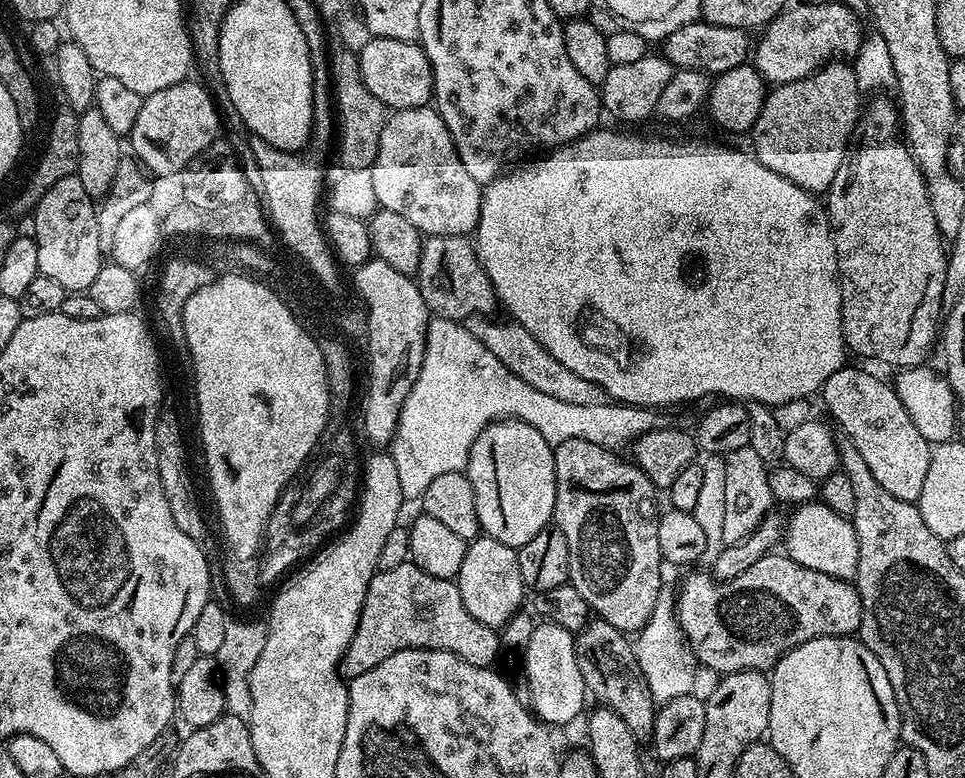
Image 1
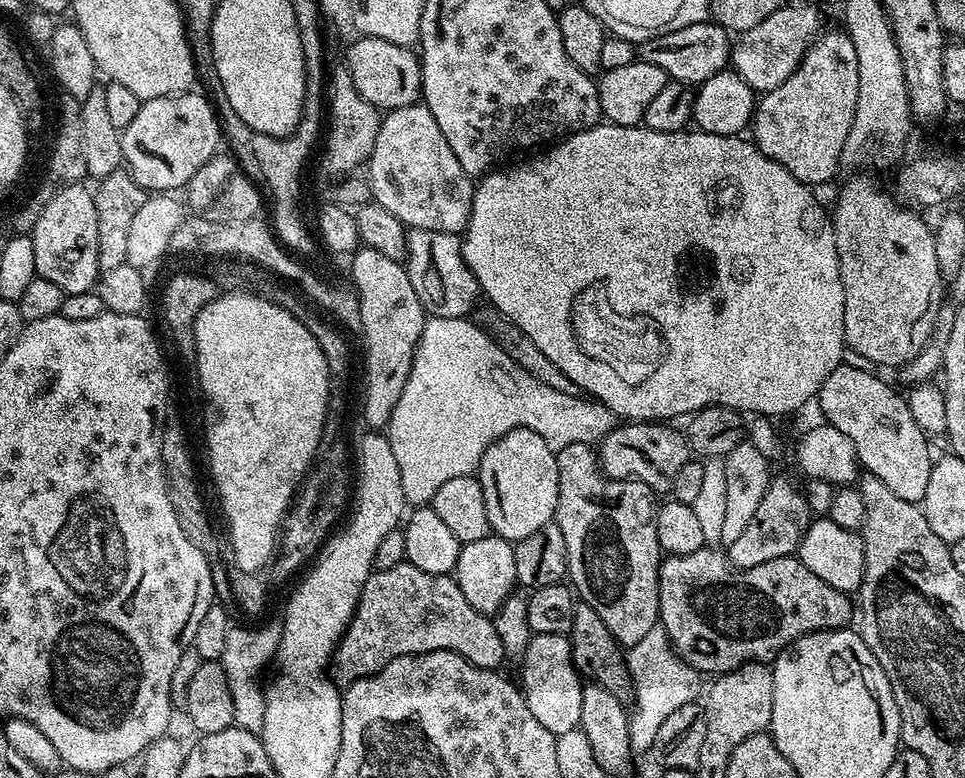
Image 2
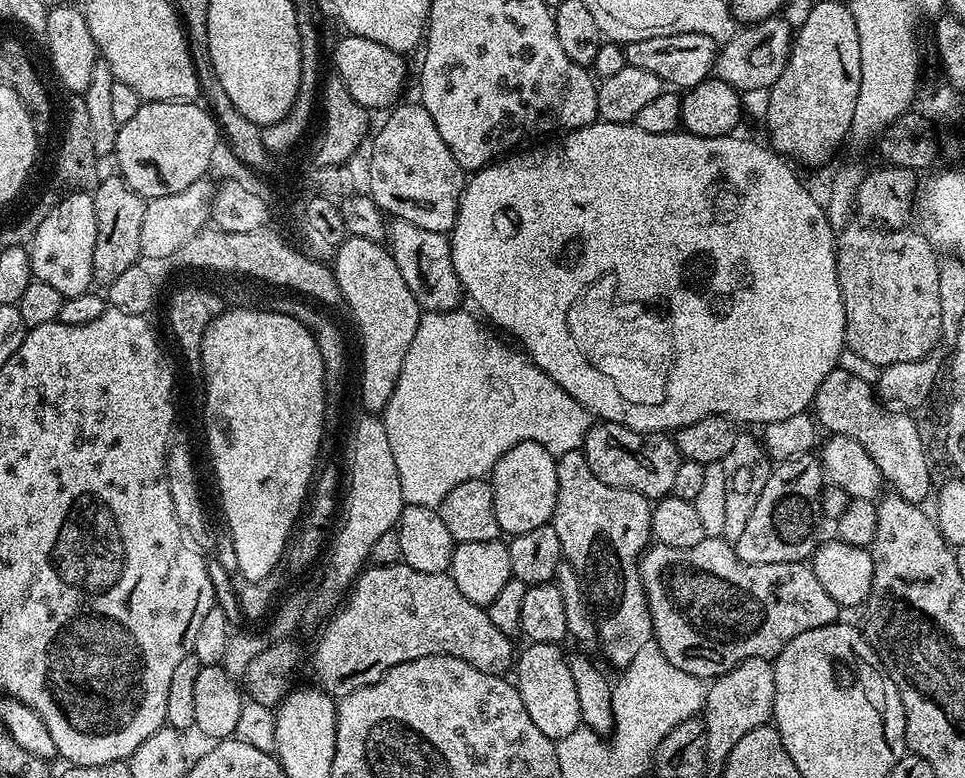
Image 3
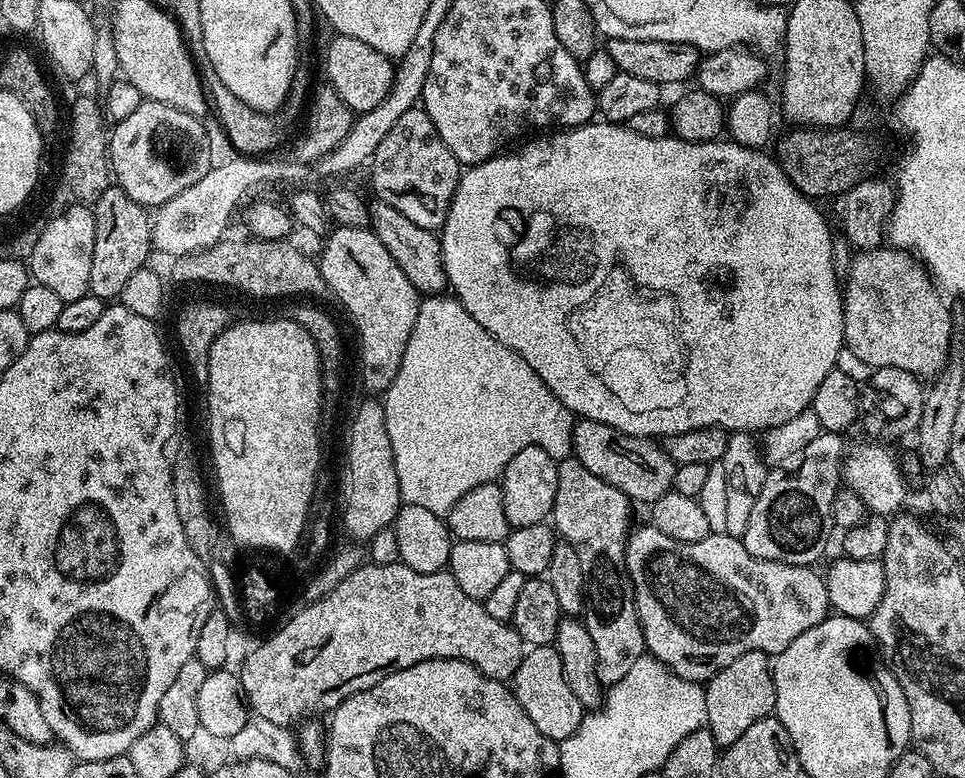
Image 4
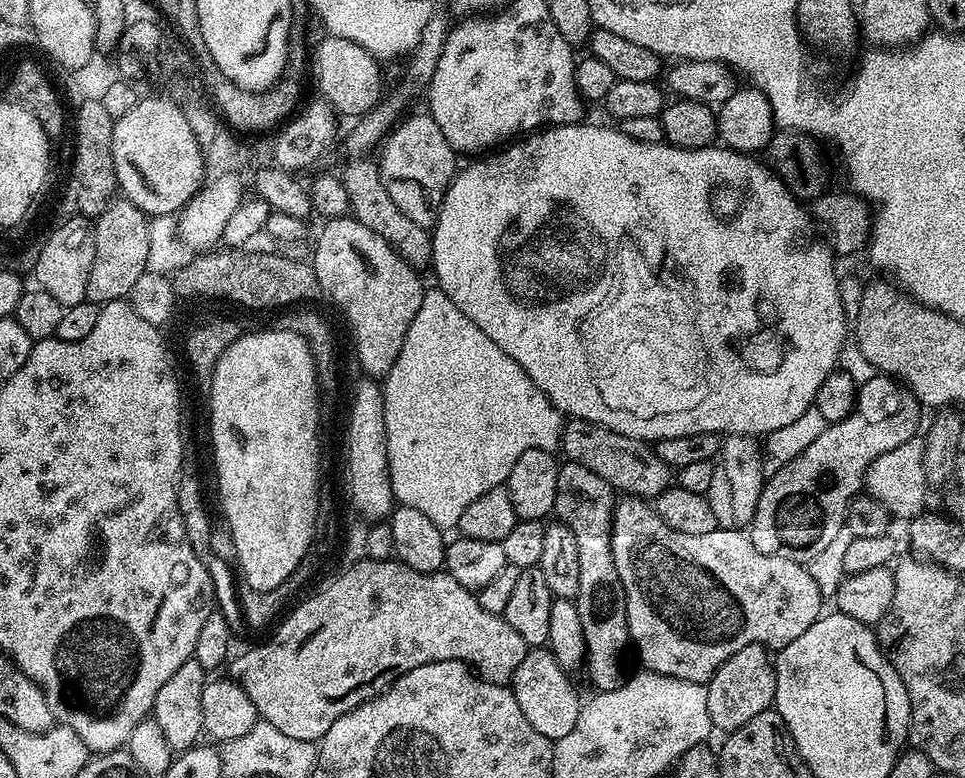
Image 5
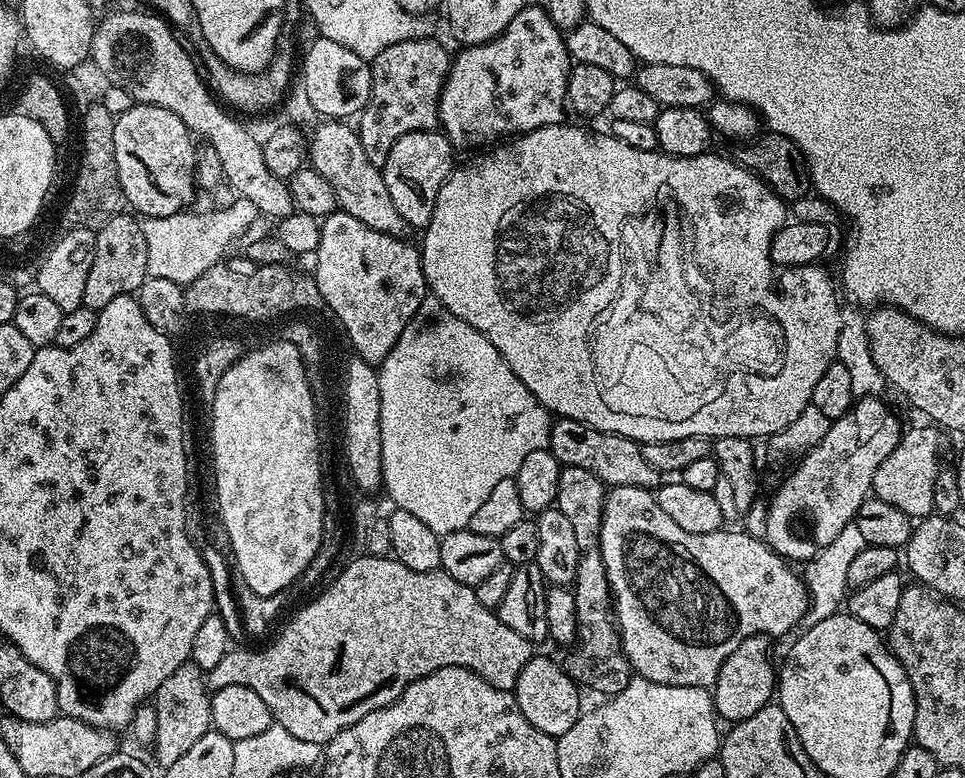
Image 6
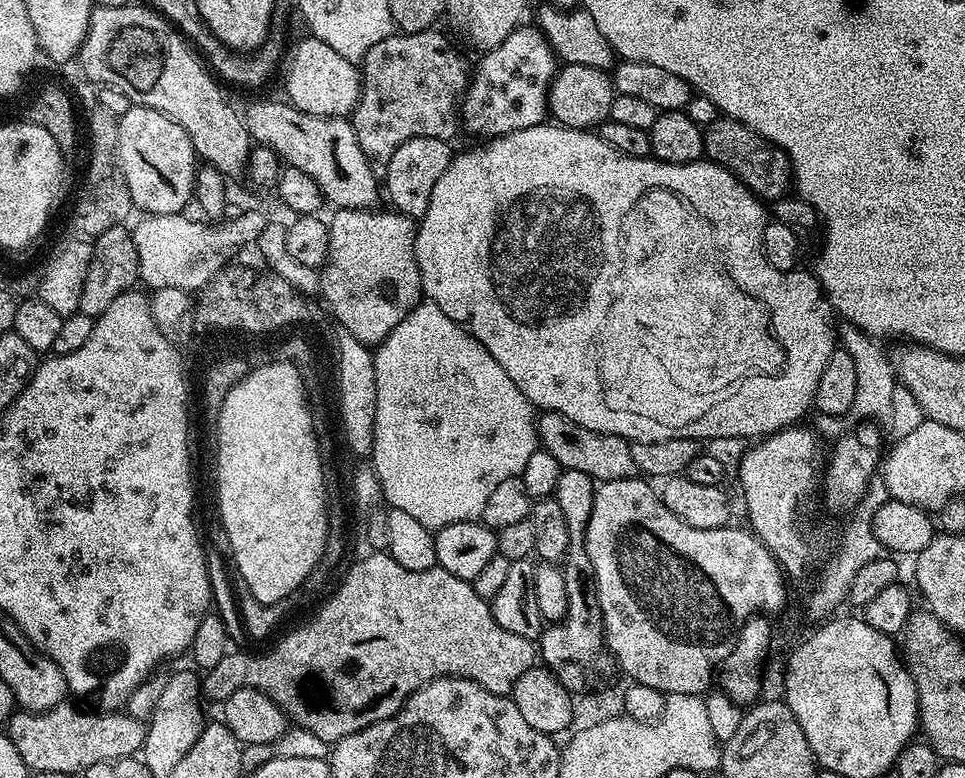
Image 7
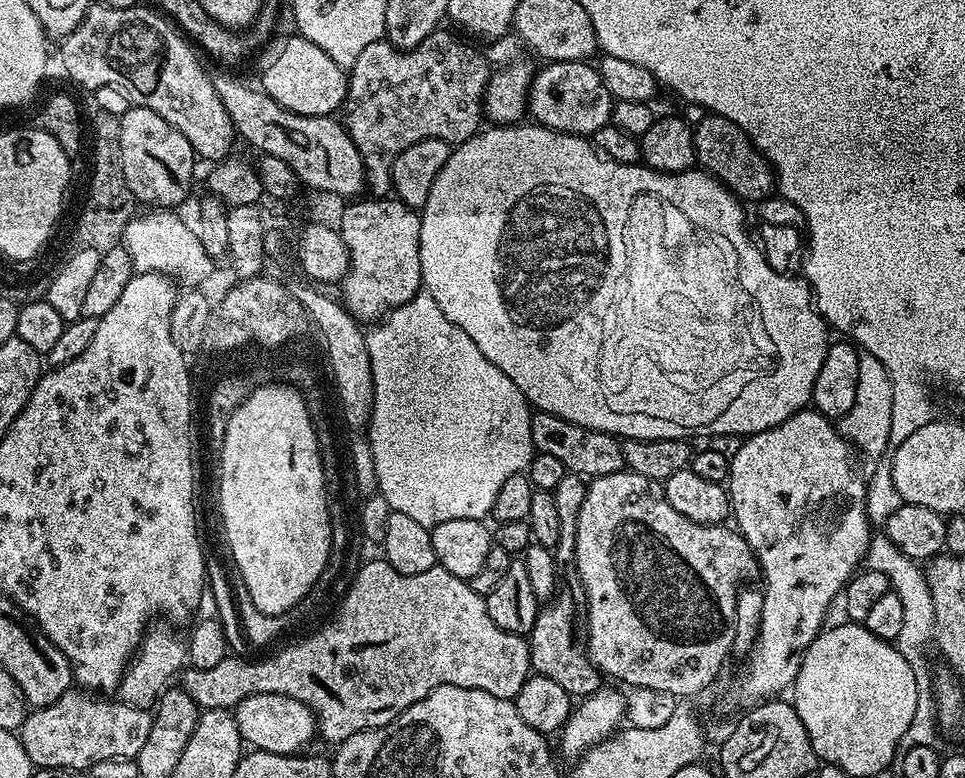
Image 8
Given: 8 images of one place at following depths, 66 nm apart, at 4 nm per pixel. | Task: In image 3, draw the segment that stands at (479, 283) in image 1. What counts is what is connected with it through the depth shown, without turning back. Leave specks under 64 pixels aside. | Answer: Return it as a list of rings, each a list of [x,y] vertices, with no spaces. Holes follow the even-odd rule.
[[[393,219],[388,226],[386,247],[406,286],[410,286],[410,294],[414,294],[424,312],[450,312],[461,307],[460,279],[452,265],[452,242],[445,233],[425,230],[423,226],[414,226],[414,222]]]

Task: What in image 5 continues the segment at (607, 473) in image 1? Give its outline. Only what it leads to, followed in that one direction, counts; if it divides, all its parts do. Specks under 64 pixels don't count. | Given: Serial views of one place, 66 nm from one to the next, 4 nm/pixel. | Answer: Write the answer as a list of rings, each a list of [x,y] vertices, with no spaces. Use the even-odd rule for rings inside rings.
[[[567,462],[560,464],[558,470],[558,490],[556,491],[556,506],[554,516],[557,521],[570,528],[570,533],[574,534],[574,539],[578,546],[578,590],[580,591],[575,598],[578,615],[582,620],[582,629],[585,635],[585,656],[586,669],[588,668],[588,676],[592,679],[593,689],[596,692],[609,692],[610,690],[618,690],[618,686],[622,686],[624,681],[628,679],[629,669],[624,669],[624,659],[627,658],[628,652],[630,656],[630,641],[628,639],[628,619],[626,618],[626,594],[622,590],[622,582],[618,578],[618,570],[614,566],[614,554],[612,553],[612,514],[616,510],[618,503],[617,493],[606,482],[602,482],[602,478],[598,478],[598,474],[594,474],[594,470],[586,470],[586,466],[578,466],[577,464],[569,464]]]

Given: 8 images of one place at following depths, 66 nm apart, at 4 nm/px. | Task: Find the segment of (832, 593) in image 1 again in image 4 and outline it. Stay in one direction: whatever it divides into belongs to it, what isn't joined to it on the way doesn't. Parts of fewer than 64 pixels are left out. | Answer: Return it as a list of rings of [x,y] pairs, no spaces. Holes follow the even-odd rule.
[[[651,526],[645,528],[637,527],[629,535],[628,545],[626,546],[626,566],[630,574],[630,582],[634,590],[634,602],[638,610],[638,622],[642,626],[644,635],[644,647],[647,655],[654,657],[658,662],[662,662],[674,674],[678,674],[683,680],[694,680],[697,682],[707,682],[716,673],[721,672],[734,658],[742,658],[742,654],[747,652],[766,652],[775,654],[786,650],[798,634],[806,634],[810,626],[818,626],[830,614],[828,602],[828,591],[824,585],[824,576],[816,573],[815,567],[784,564],[783,561],[762,561],[752,557],[744,549],[744,542],[741,537],[728,535],[710,535],[702,538],[702,542],[678,542],[674,538],[669,538],[667,534],[662,534],[662,530]]]

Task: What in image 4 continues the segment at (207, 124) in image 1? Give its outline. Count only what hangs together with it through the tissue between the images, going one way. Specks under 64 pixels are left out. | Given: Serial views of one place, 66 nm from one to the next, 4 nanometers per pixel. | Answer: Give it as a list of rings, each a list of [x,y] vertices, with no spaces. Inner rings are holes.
[[[144,100],[130,118],[115,121],[110,132],[110,168],[116,171],[115,183],[134,202],[159,206],[170,202],[186,186],[209,175],[208,134],[205,121],[169,104]]]

